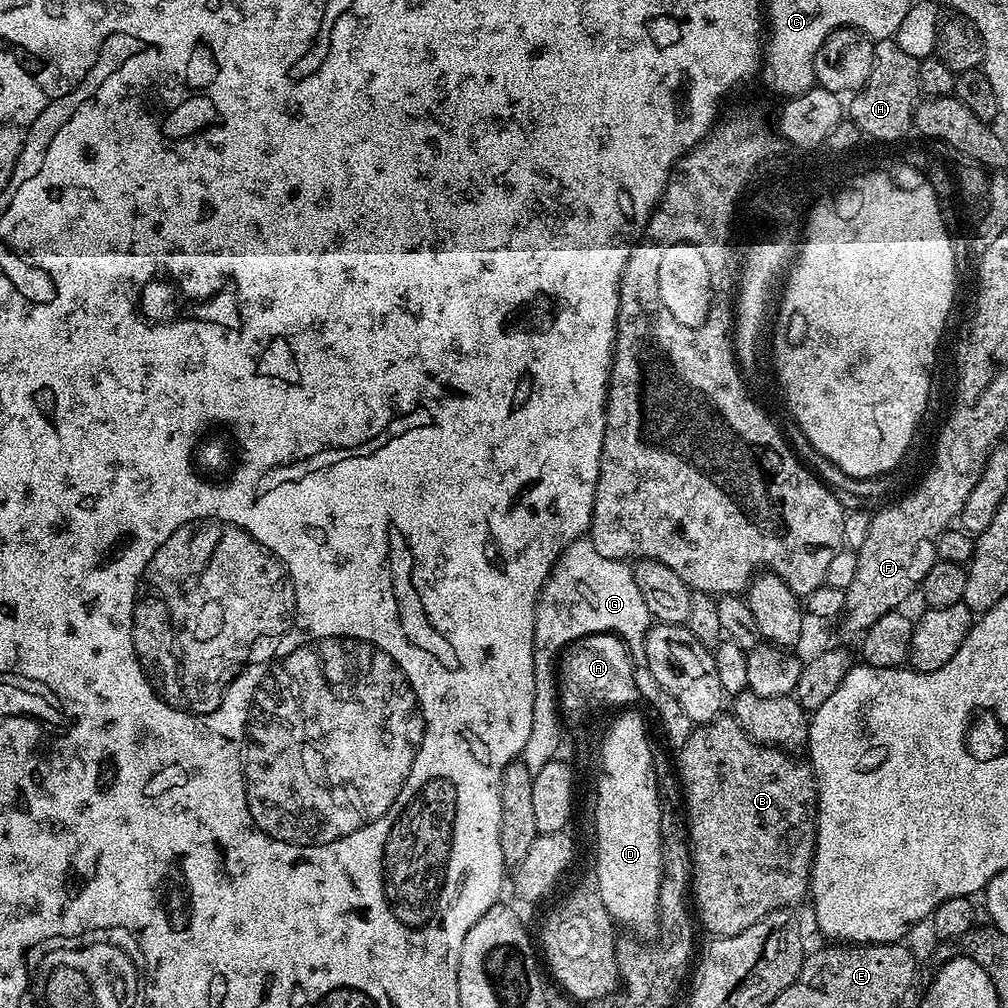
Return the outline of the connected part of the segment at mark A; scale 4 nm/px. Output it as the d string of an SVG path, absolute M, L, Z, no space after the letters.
M612 633L583 636L568 644L557 659L557 704L561 717L576 722L582 714L594 710L635 705L632 703L638 698L638 684L631 662L623 640Z

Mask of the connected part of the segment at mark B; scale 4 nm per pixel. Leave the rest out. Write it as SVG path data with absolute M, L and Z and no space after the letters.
M721 714L706 724L693 727L690 738L686 738L686 742L678 749L678 756L680 756L678 779L682 789L682 808L686 813L688 825L688 848L692 851L690 896L694 901L694 912L698 917L698 924L701 924L706 931L712 932L708 934L713 937L742 934L746 926L754 926L754 922L758 922L766 914L791 909L793 907L791 904L798 903L803 896L805 899L810 892L812 859L816 853L816 813L818 811L816 773L813 772L811 763L804 758L795 760L792 757L795 755L791 751L773 748L753 740L747 730L731 714Z

